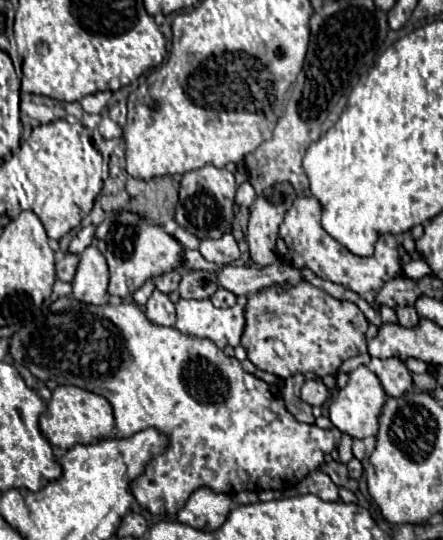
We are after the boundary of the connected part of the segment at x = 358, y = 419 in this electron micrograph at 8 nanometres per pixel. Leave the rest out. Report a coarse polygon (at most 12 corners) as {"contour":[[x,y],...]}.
{"contour":[[366,366],[350,372],[330,420],[352,438],[378,434],[386,392]]}

